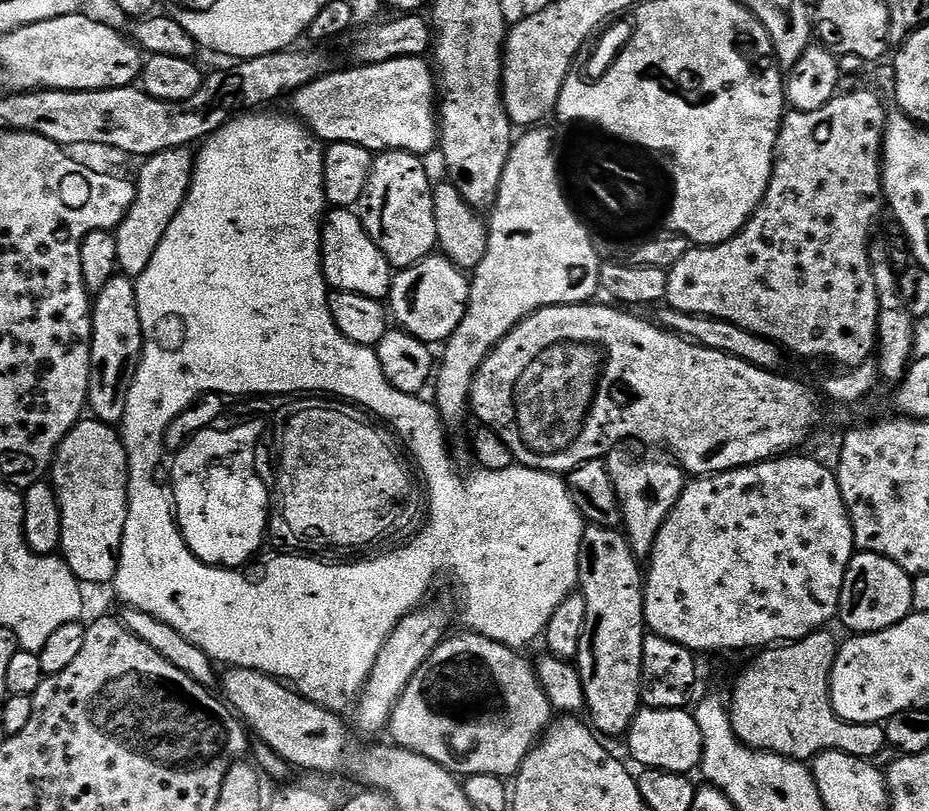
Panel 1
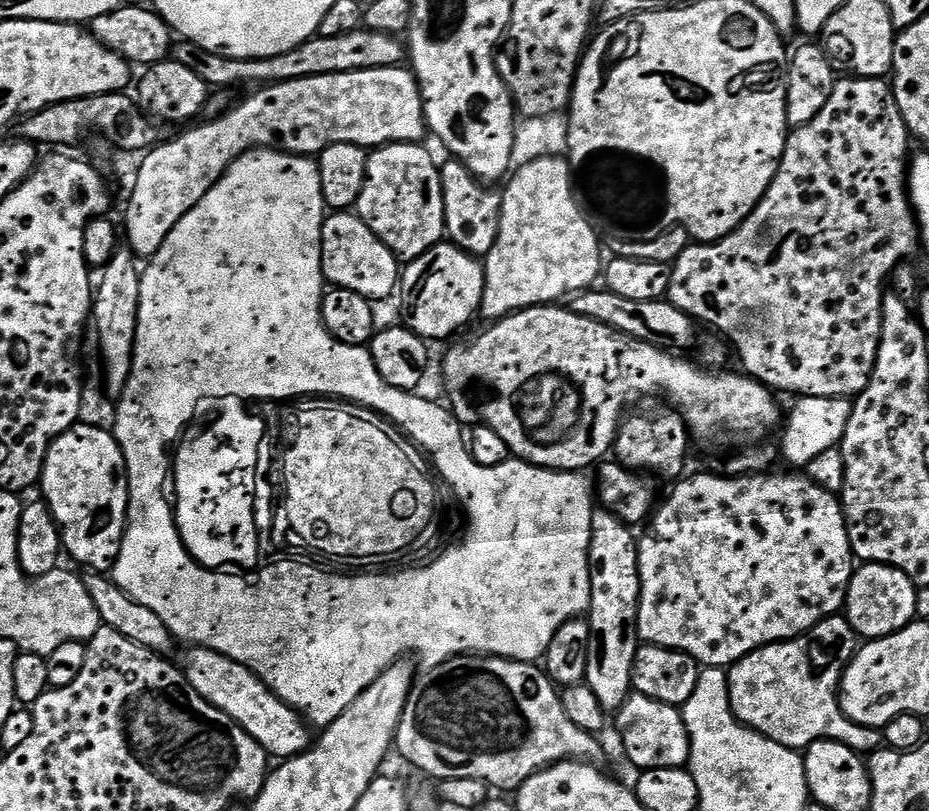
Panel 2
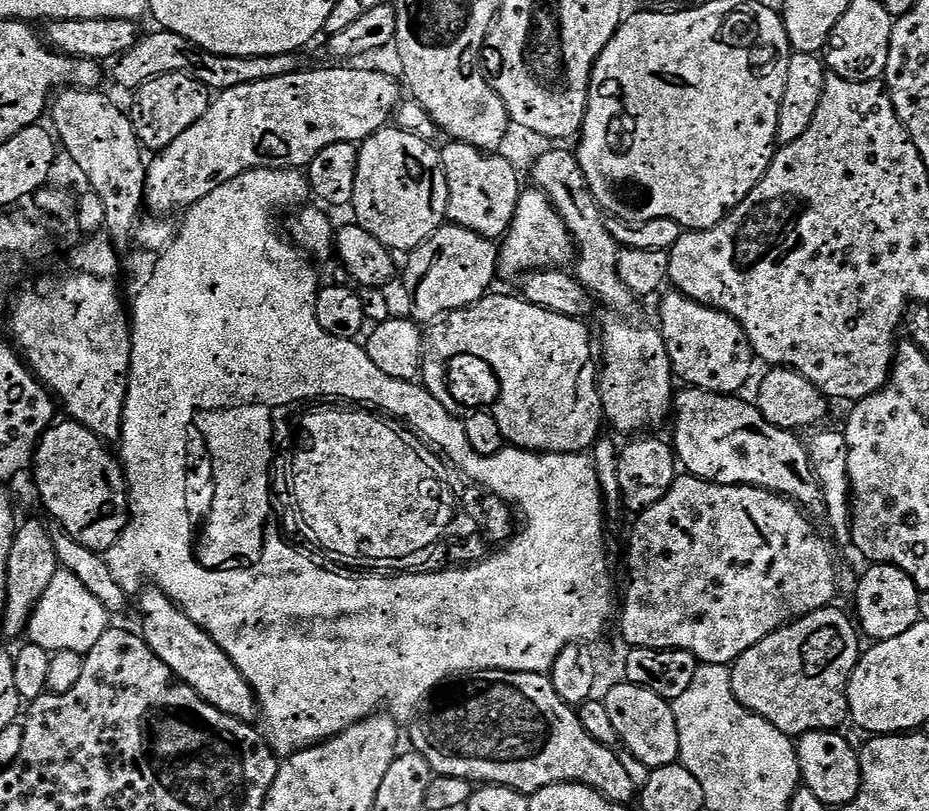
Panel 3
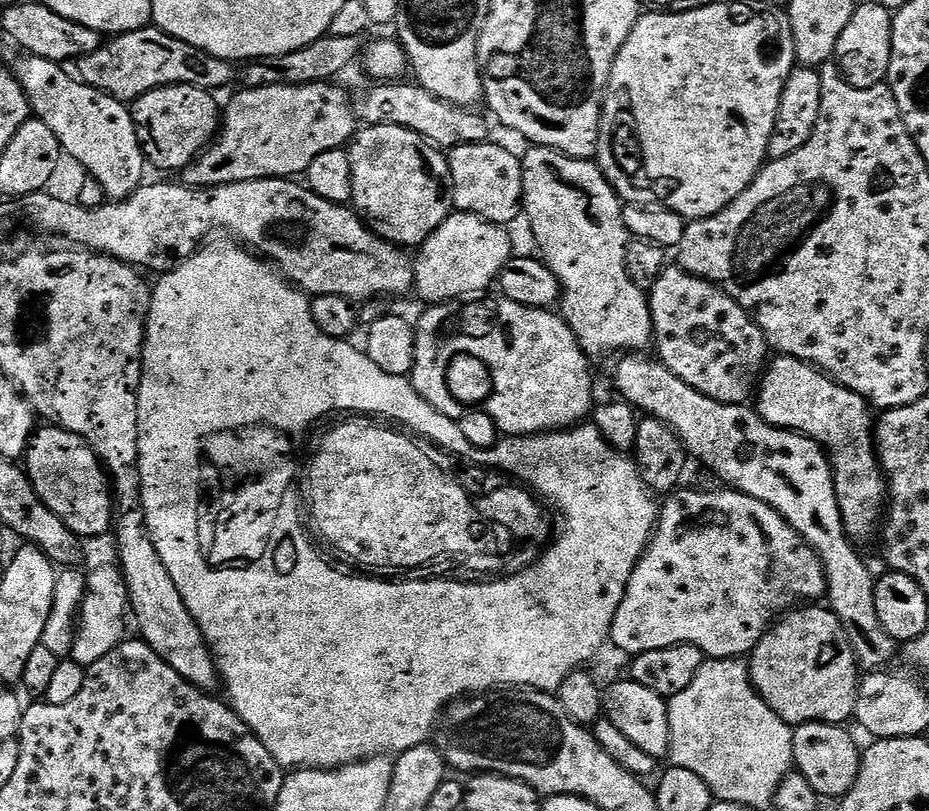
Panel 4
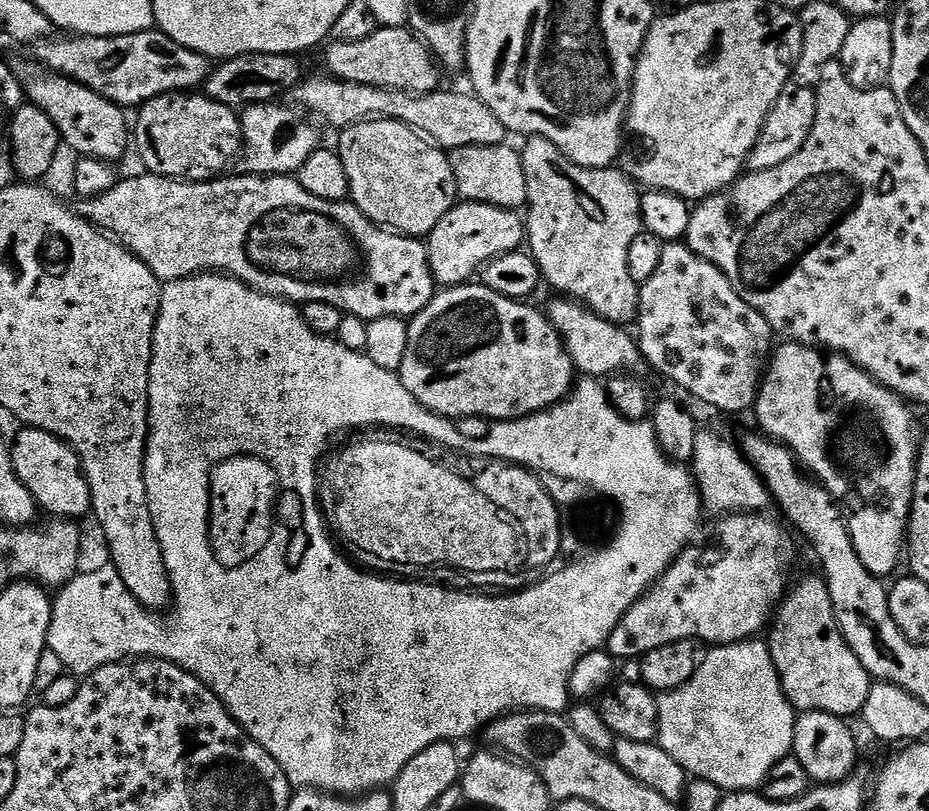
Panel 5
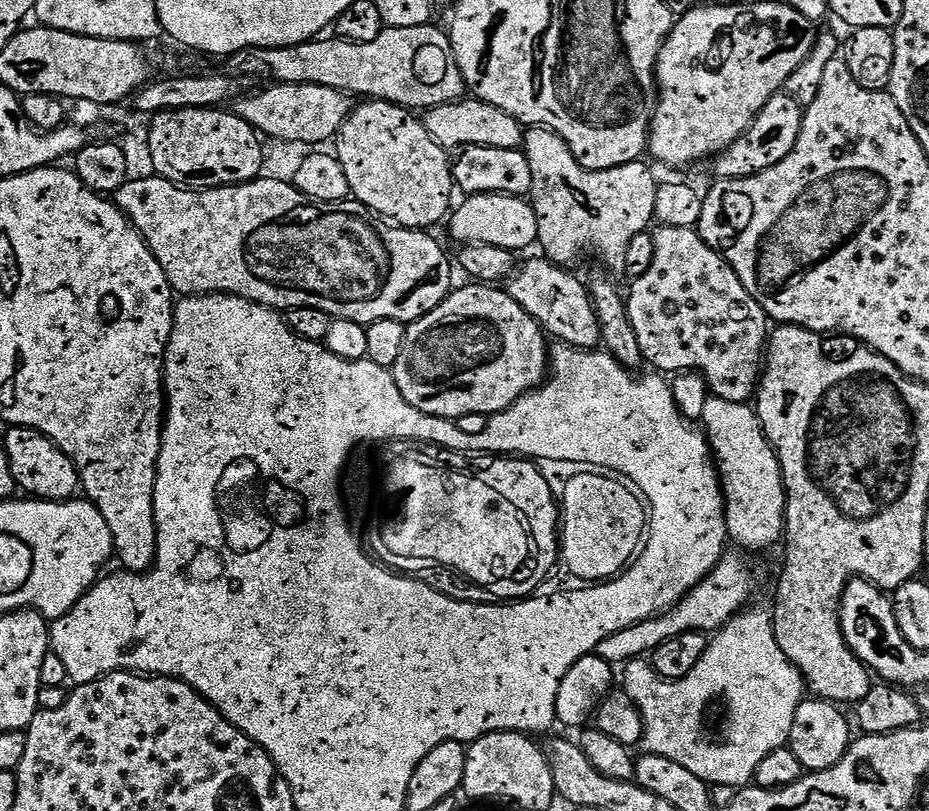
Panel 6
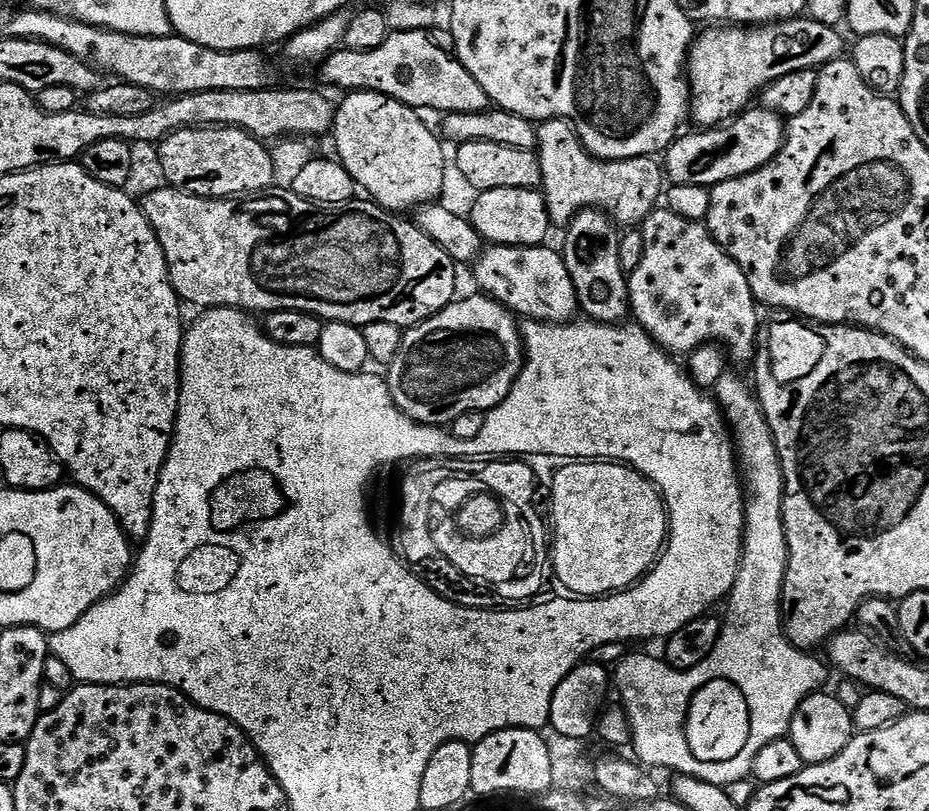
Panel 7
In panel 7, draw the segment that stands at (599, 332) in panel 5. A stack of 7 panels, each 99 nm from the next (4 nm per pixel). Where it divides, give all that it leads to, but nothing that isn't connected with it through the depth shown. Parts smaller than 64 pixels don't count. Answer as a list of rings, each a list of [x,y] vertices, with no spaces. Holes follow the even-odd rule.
[[[488,246],[474,262],[476,268],[476,284],[481,293],[503,304],[509,312],[524,320],[537,320],[547,324],[567,324],[577,319],[580,303],[574,290],[574,282],[570,282],[570,270],[566,270],[566,262],[559,251],[549,246],[535,248],[509,248],[507,246]]]

